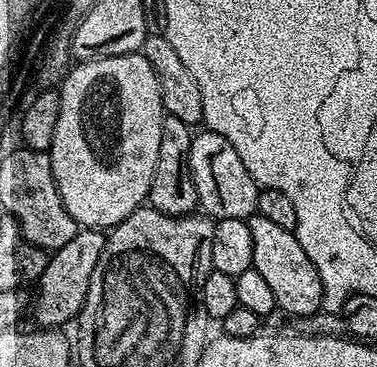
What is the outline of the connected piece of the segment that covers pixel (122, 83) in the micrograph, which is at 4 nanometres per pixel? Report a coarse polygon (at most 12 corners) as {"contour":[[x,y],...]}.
{"contour":[[142,53],[84,59],[49,152],[75,224],[148,202],[165,114]]}

